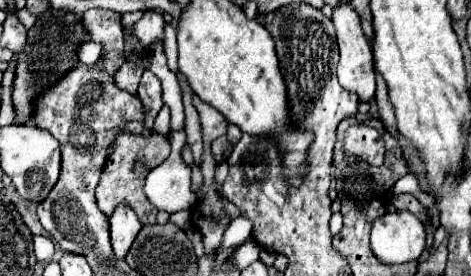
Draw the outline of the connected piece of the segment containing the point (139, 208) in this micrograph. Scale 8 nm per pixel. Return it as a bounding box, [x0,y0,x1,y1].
[96,134,170,224]

